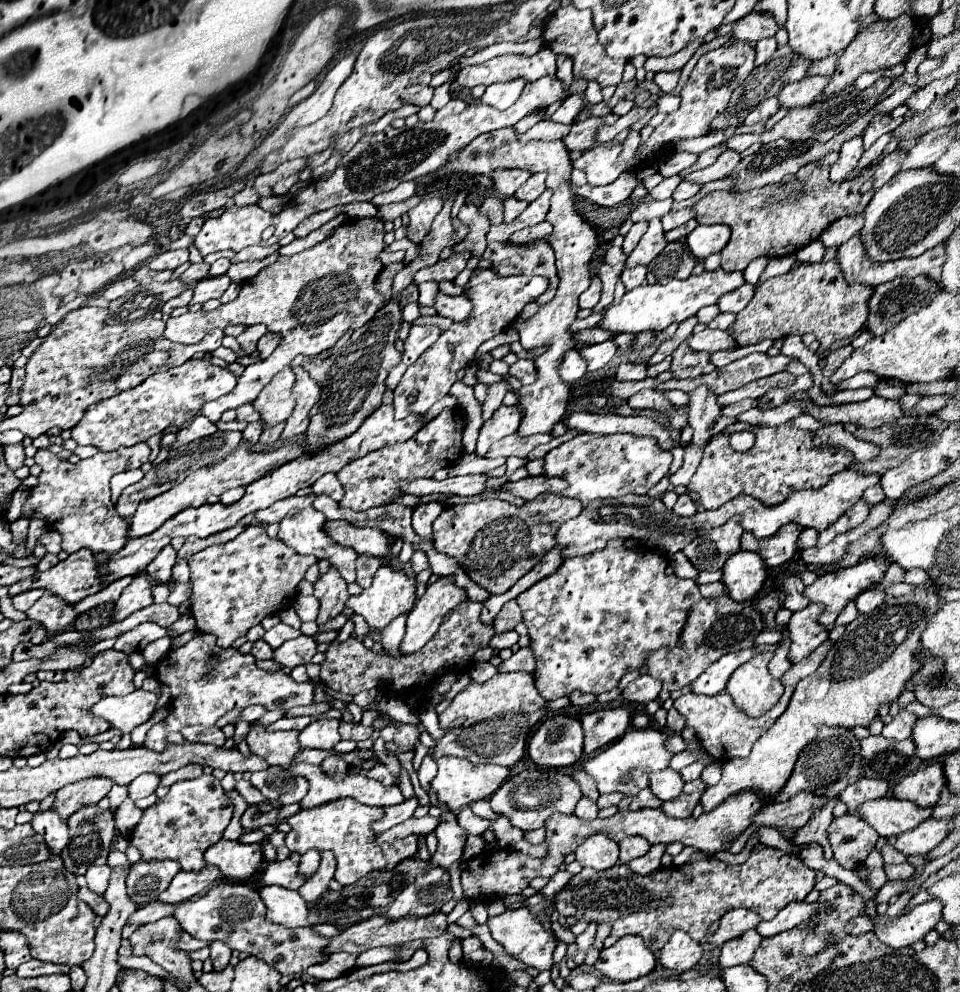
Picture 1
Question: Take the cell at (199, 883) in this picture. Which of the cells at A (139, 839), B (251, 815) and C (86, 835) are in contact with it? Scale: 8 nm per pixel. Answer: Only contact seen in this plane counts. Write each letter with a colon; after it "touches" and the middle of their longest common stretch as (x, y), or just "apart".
A: touches (192, 871)
B: apart
C: apart

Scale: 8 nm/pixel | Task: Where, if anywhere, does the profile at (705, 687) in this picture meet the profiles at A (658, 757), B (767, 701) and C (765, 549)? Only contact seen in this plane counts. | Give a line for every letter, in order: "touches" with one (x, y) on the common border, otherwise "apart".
A: apart
B: touches (736, 669)
C: apart

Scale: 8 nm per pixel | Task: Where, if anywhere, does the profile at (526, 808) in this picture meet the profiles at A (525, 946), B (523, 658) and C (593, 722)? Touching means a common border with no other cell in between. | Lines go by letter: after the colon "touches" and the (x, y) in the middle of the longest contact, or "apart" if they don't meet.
A: apart
B: apart
C: apart

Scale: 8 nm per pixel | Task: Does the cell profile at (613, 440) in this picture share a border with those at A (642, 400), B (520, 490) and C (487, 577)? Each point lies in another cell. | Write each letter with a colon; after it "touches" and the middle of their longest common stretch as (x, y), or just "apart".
A: apart
B: touches (559, 478)
C: touches (573, 498)

